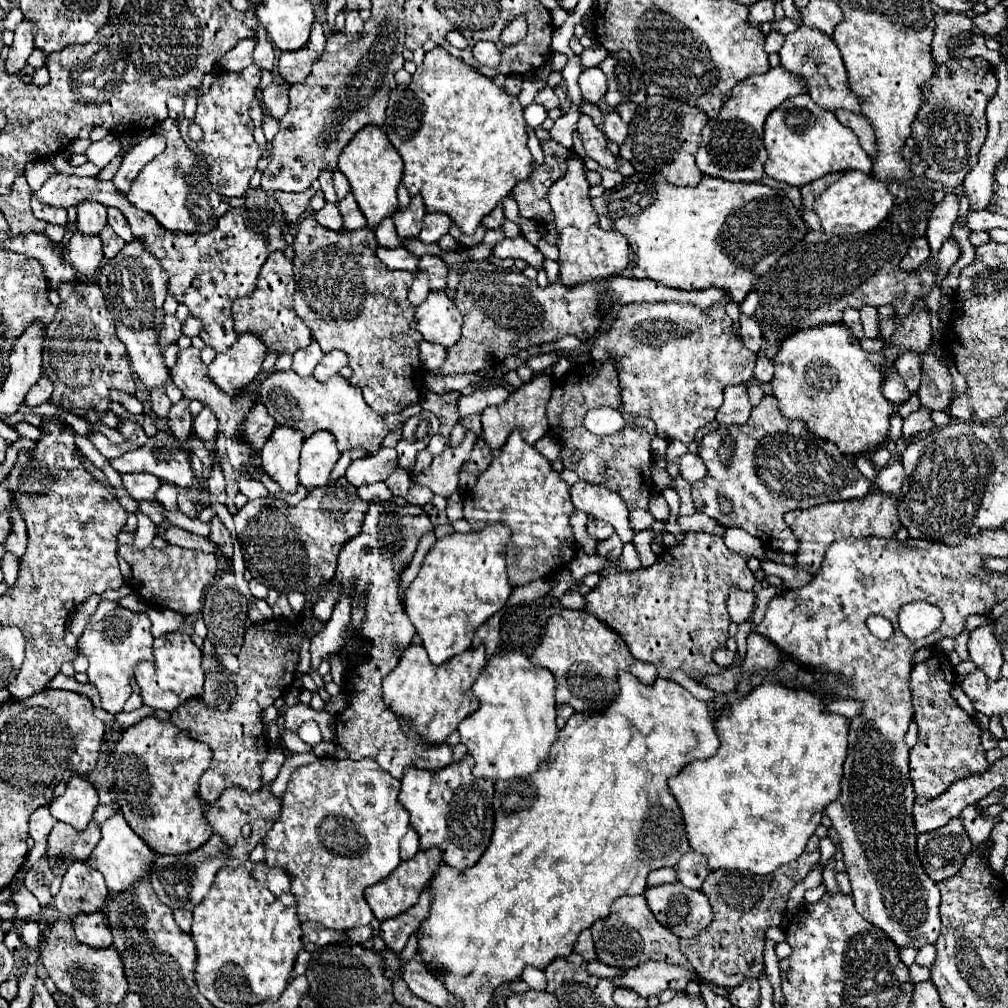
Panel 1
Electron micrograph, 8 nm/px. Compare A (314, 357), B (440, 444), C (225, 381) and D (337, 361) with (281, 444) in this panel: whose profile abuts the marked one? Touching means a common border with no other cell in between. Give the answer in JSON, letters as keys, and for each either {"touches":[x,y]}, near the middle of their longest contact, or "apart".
{"A":"apart","B":"apart","C":"apart","D":"apart"}

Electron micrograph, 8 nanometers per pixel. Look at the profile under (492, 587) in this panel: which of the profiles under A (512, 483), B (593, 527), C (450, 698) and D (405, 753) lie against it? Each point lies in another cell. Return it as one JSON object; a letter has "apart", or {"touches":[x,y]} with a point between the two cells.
{"A":{"touches":[505,548]},"B":"apart","C":{"touches":[445,660]},"D":{"touches":[409,618]}}

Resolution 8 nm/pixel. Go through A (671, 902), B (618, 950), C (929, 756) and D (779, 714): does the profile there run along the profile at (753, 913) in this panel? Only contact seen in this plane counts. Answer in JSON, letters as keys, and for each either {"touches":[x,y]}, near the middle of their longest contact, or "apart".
{"A":{"touches":[710,921]},"B":{"touches":[684,955]},"C":"apart","D":{"touches":[765,874]}}

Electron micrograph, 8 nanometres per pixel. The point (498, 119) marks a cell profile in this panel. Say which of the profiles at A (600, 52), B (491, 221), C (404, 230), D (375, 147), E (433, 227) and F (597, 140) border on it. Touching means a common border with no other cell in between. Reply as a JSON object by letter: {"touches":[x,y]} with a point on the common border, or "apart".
{"A":"apart","B":{"touches":[489,212]},"C":{"touches":[422,201]},"D":{"touches":[397,151]},"E":{"touches":[441,213]},"F":"apart"}

